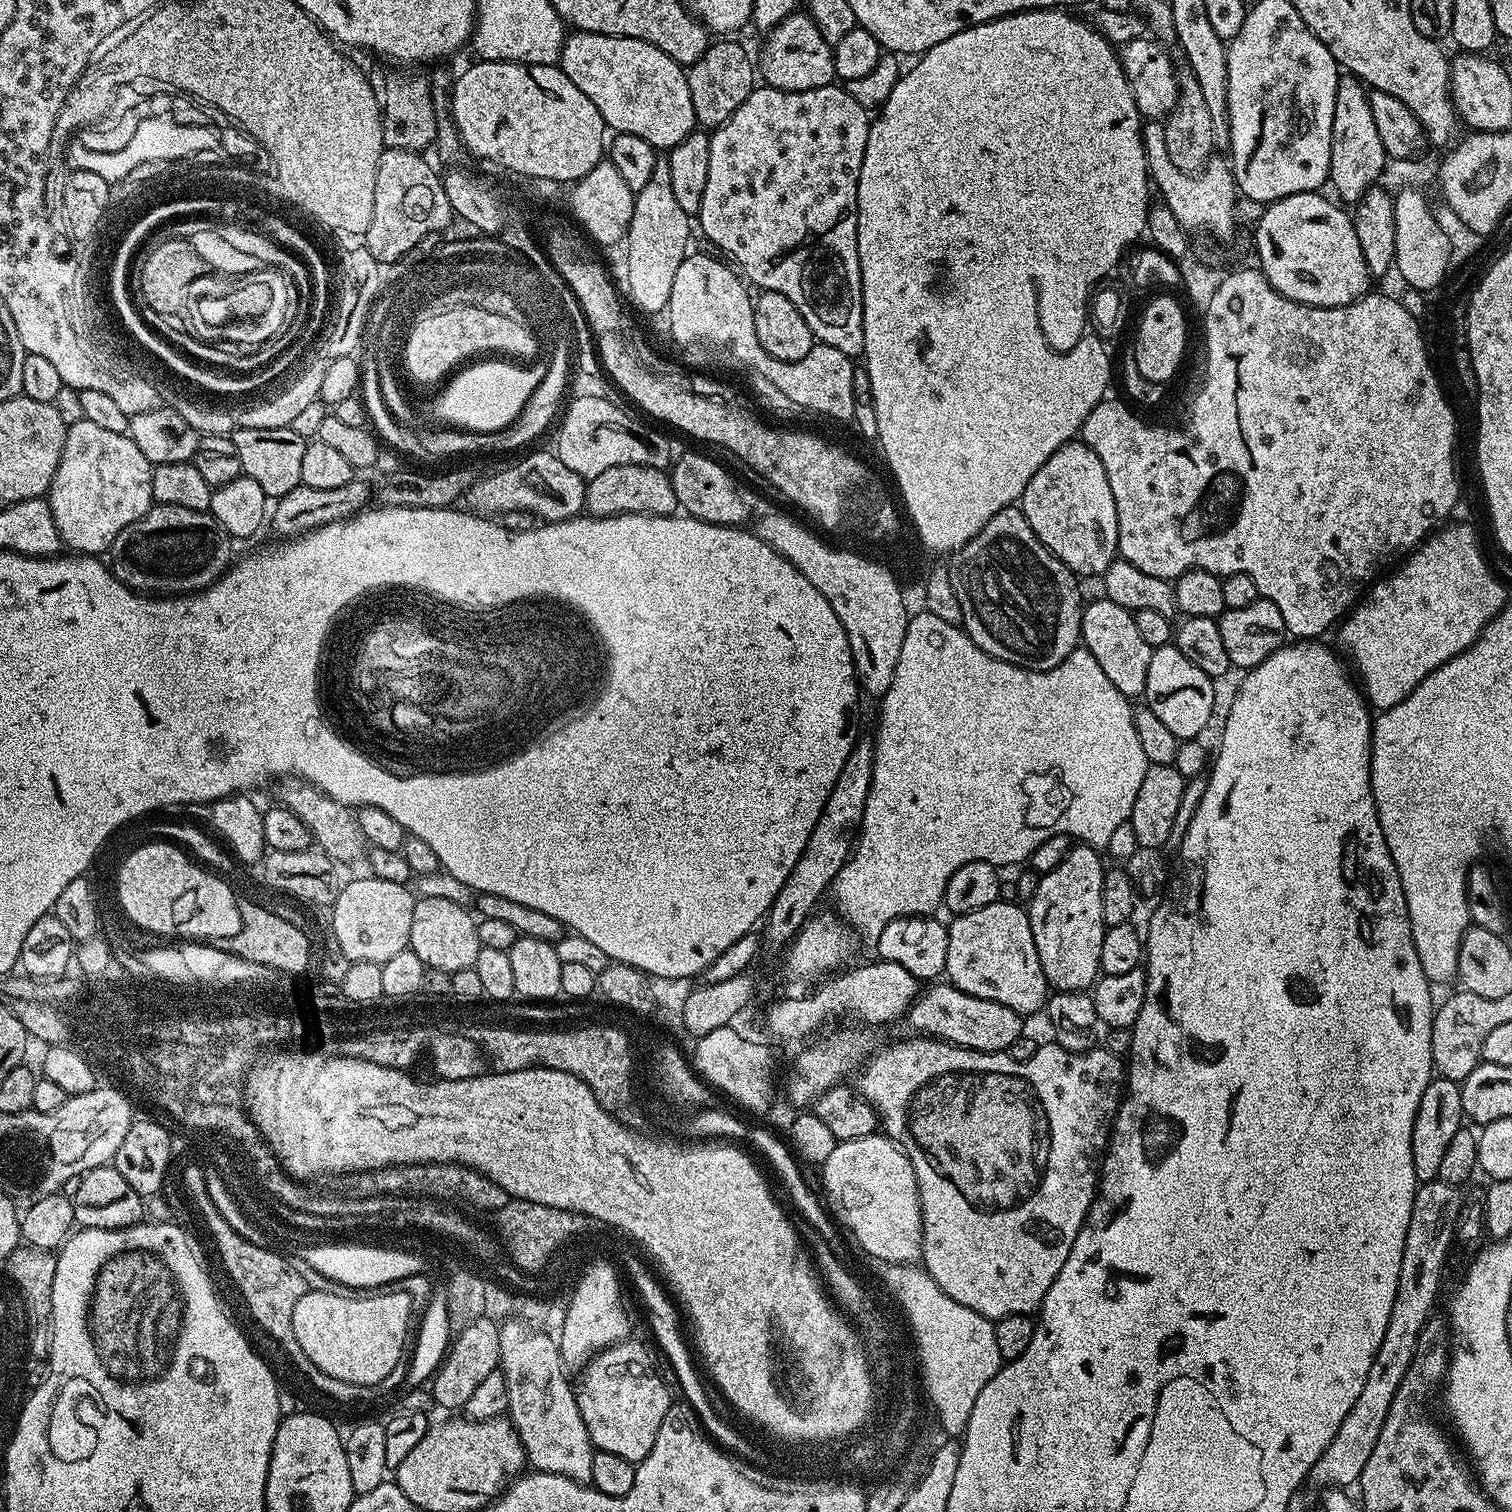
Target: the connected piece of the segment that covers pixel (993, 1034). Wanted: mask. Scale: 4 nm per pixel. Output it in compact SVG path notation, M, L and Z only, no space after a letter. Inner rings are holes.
M947 982L936 984L933 988L925 987L902 1020L902 1024L909 1028L909 1033L946 1040L976 1052L1004 1052L1010 1042L1014 1042L1014 1038L1025 1031L1023 1023L1025 1021L1020 1013L1010 1010L1010 1006L1002 1006L986 998L974 998L959 992L953 984Z

